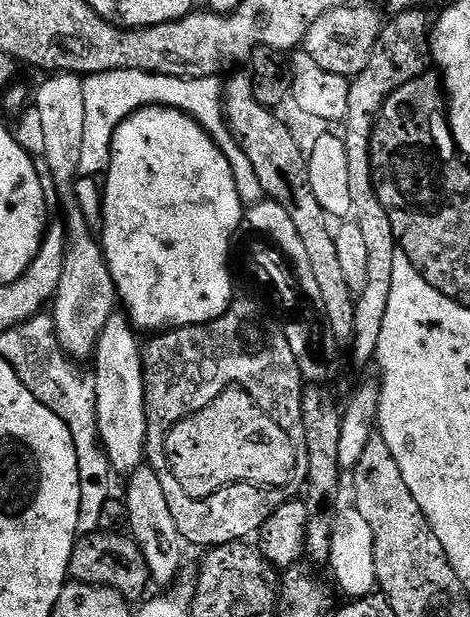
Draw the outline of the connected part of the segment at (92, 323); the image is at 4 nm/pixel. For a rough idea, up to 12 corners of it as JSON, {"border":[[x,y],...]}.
{"border":[[83,78],[38,89],[41,156],[66,212],[52,316],[75,362],[119,304],[99,238],[72,192],[84,144]]}

